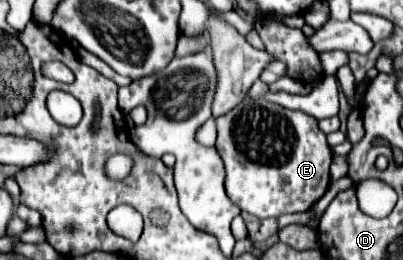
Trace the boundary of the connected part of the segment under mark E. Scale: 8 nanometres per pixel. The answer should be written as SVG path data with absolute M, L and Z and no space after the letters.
M246 97L238 103L232 111L222 117L216 117L218 127L218 141L216 151L220 153L226 169L226 193L234 205L250 215L260 219L266 217L280 217L284 213L304 213L308 211L328 189L330 185L330 161L332 149L326 143L326 135L318 129L318 121L304 113L284 109L264 97L252 99Z

